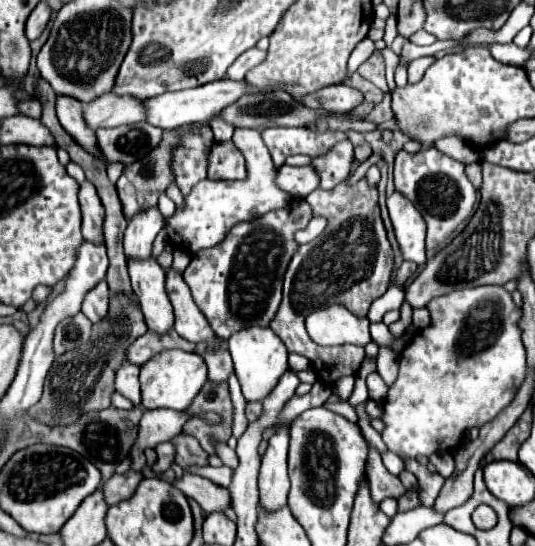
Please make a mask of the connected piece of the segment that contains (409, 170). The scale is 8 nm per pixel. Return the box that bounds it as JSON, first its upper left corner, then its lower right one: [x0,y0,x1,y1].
[394,147,476,253]

